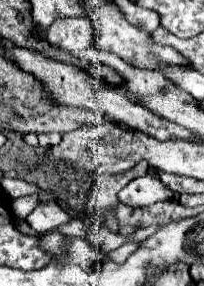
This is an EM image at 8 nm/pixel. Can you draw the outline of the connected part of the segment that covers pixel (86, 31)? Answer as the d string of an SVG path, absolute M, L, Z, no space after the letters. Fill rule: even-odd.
M63 17L47 29L47 41L65 51L77 53L95 47L95 23L89 17Z

